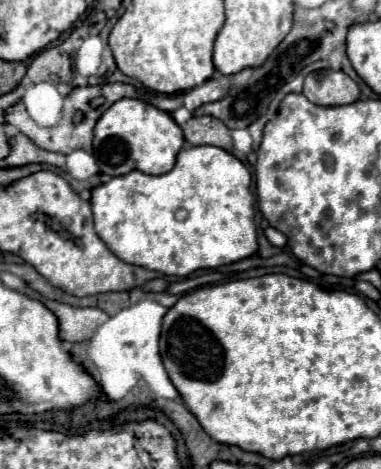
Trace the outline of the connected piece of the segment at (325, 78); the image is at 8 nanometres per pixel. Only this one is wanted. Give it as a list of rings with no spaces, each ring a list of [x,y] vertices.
[[[320,69],[304,79],[302,91],[316,105],[348,105],[360,99],[358,83],[344,71]]]

